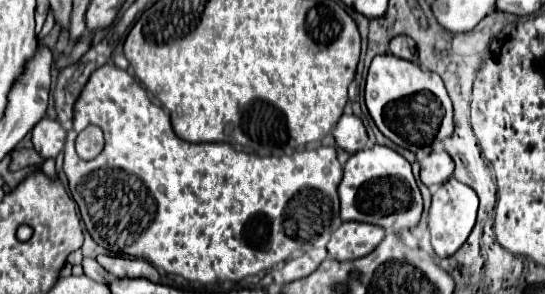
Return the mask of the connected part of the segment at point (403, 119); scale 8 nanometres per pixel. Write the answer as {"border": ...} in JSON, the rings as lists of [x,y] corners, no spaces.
{"border":[[[376,55],[372,59],[372,65],[368,69],[368,77],[366,77],[366,107],[374,119],[374,123],[378,125],[378,129],[396,145],[406,147],[410,151],[416,153],[418,147],[428,147],[432,145],[434,139],[444,141],[450,133],[452,133],[452,101],[448,97],[448,91],[440,79],[440,75],[432,73],[432,71],[424,71],[420,69],[418,63],[412,61],[404,61],[398,59],[396,55]]]}

